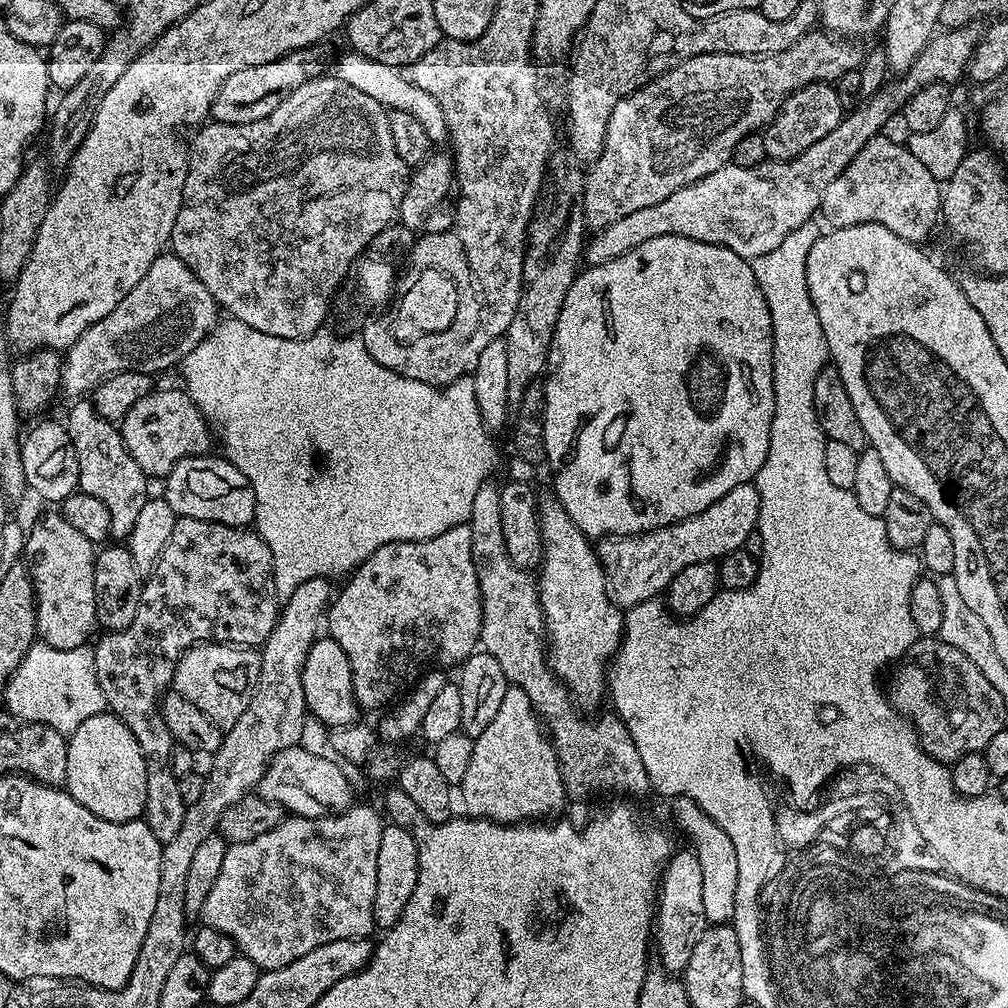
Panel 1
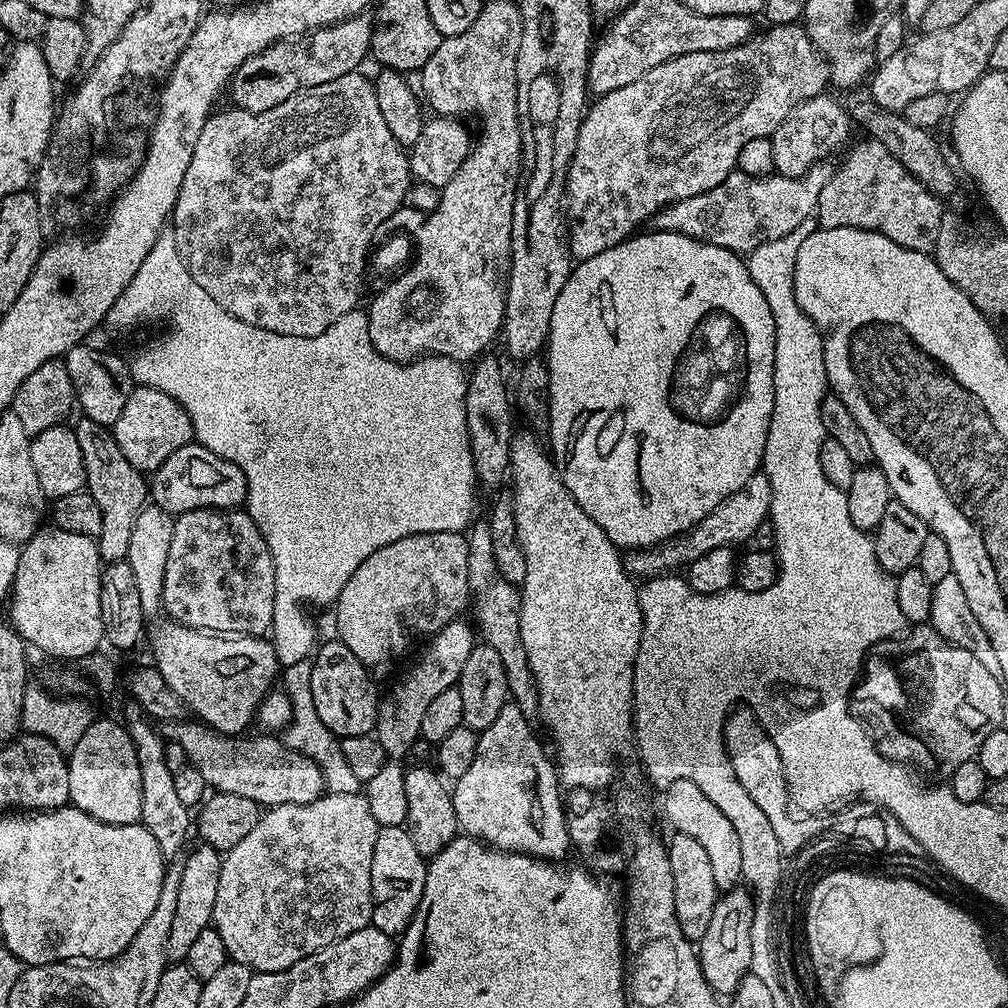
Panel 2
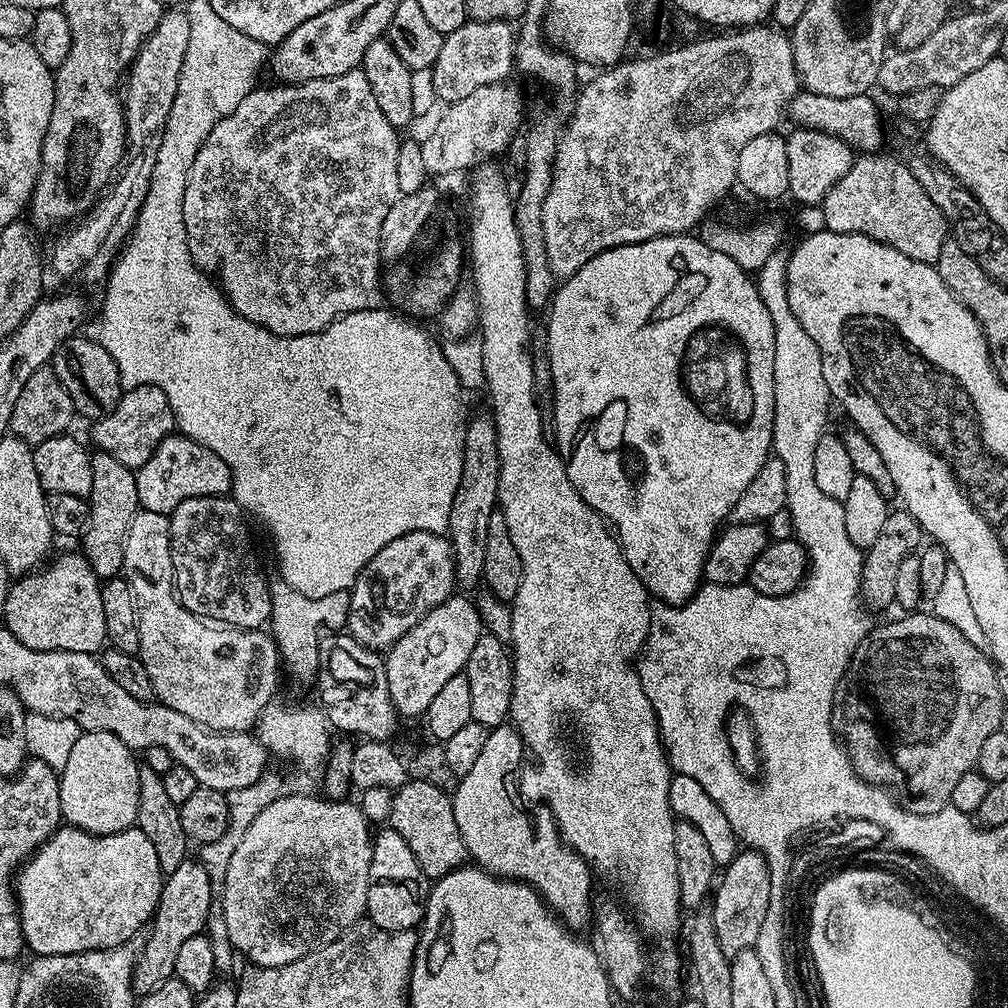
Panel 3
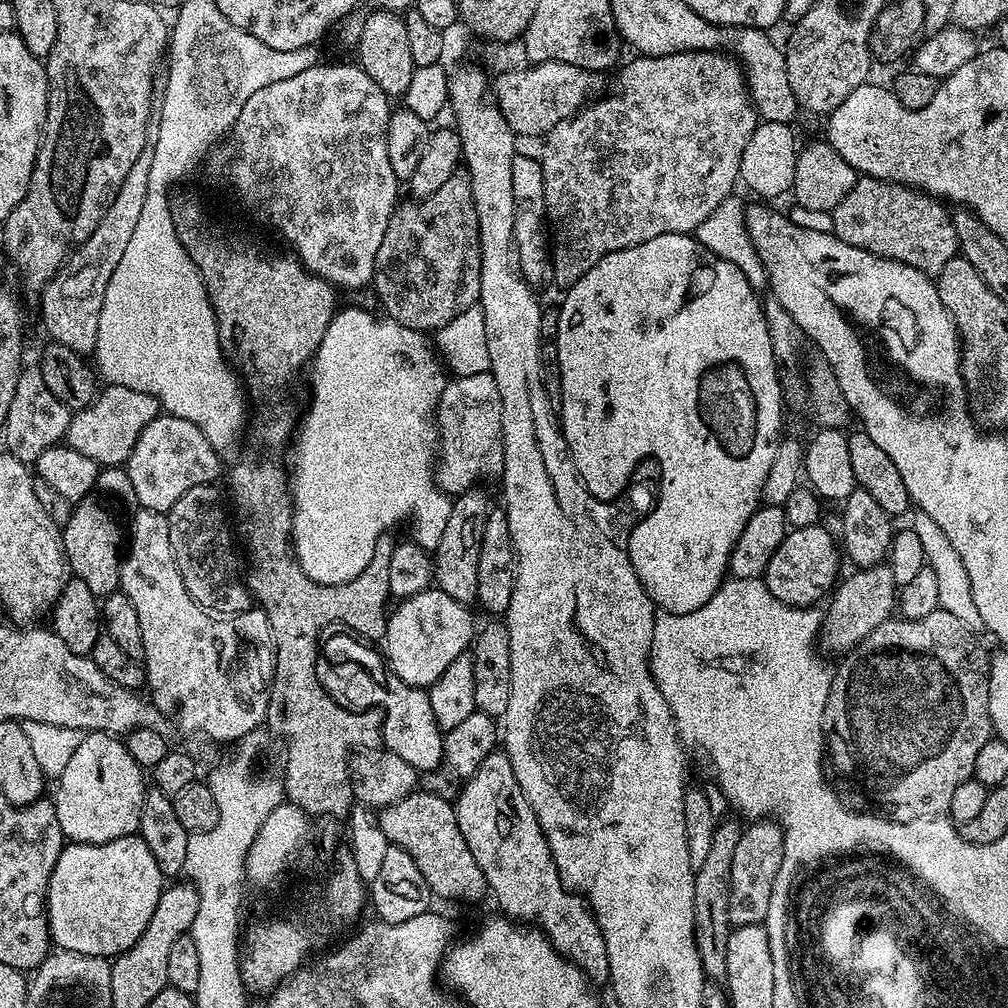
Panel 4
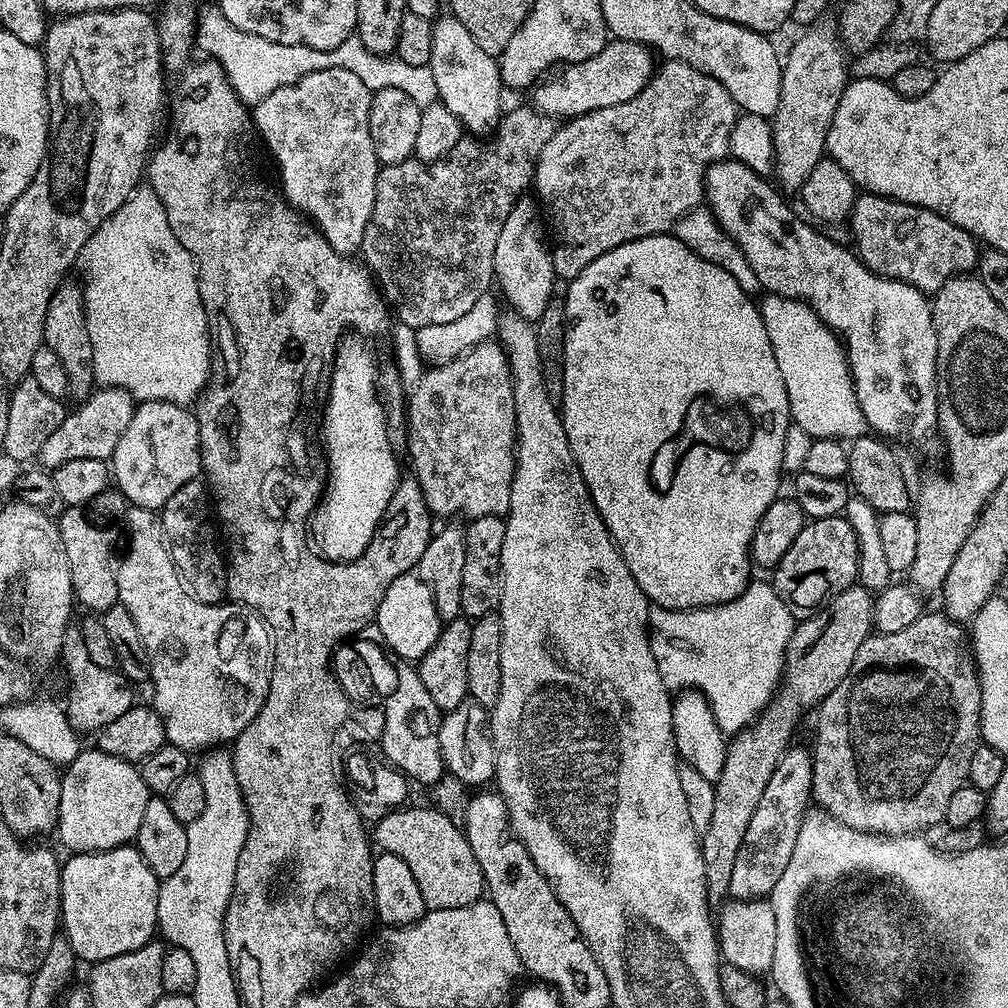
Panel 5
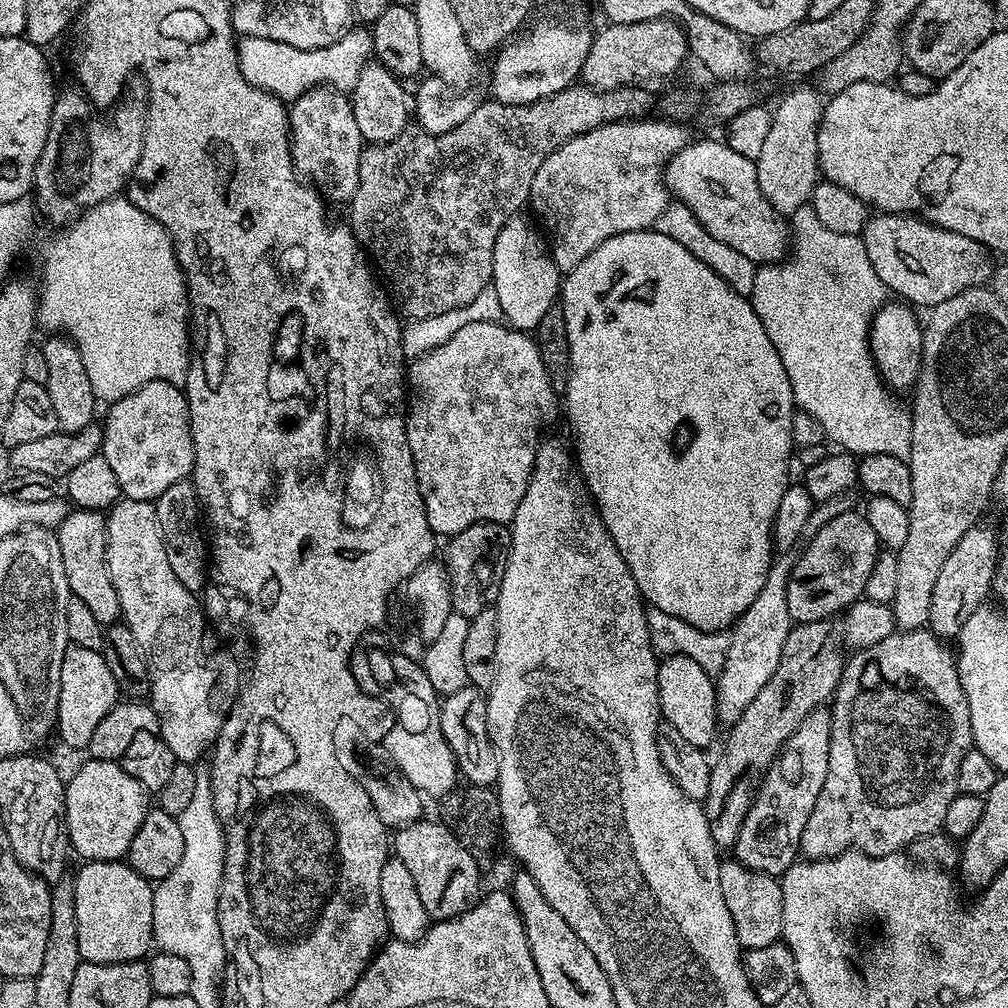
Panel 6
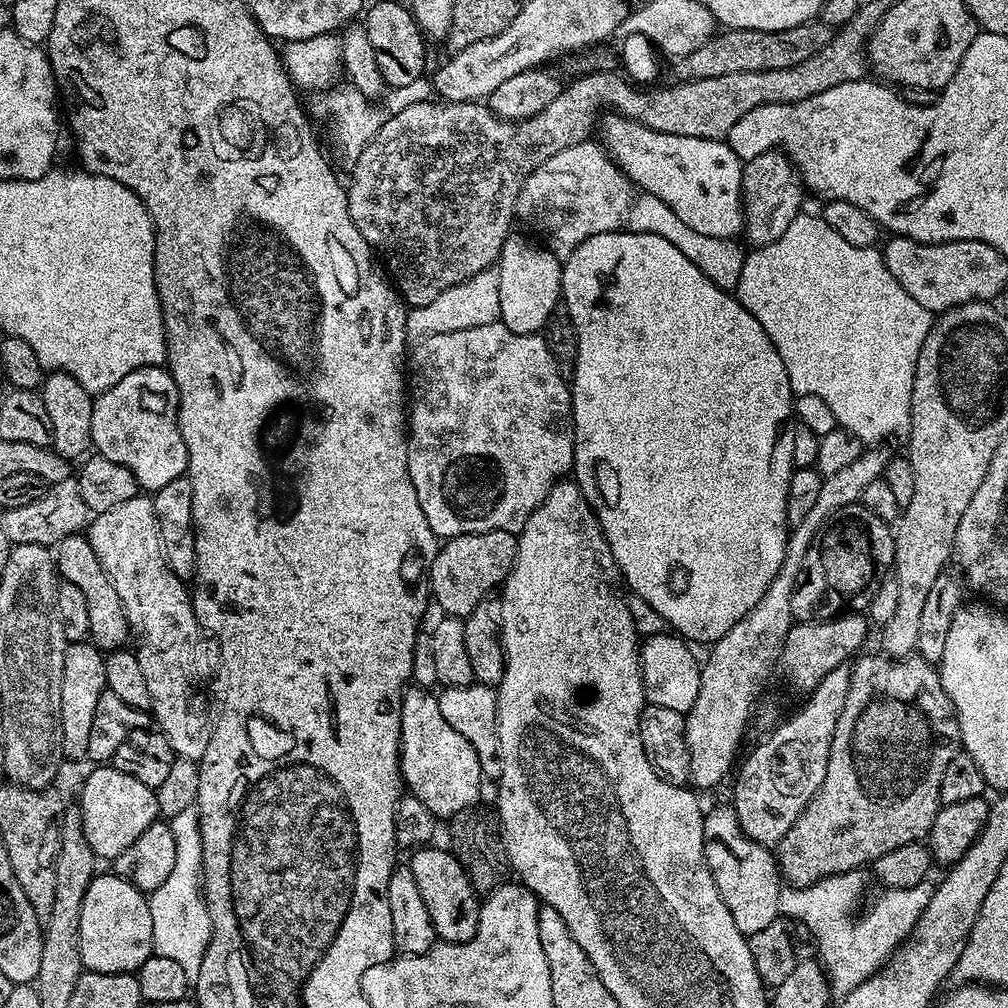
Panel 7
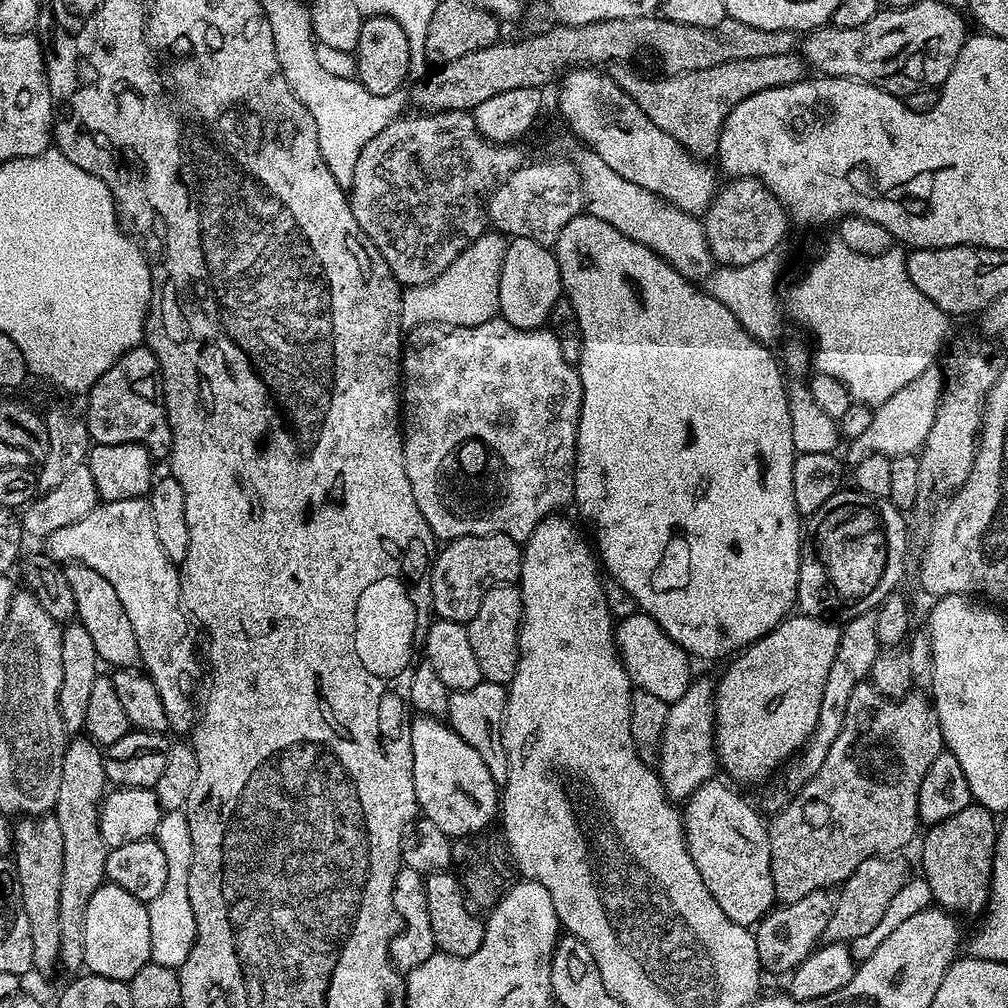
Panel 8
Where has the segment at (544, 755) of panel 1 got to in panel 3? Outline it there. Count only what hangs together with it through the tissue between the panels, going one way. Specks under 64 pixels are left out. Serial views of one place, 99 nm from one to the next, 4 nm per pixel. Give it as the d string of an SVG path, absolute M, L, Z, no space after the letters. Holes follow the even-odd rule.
M505 722L489 731L470 774L459 777L459 784L451 793L458 834L462 834L475 867L501 880L519 880L530 885L569 928L581 930L593 923L594 873L560 837L554 814L546 805L536 802L531 805L533 808L524 808L517 777L516 780L512 777L521 771L523 760L526 760L524 740L511 723Z

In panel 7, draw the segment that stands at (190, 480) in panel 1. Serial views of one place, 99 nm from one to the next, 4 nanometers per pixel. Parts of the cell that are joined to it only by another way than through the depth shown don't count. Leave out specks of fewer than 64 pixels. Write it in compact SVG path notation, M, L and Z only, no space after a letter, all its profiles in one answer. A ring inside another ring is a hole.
M167 367L130 370L126 378L114 382L110 390L99 393L92 401L92 448L112 462L126 466L134 474L137 485L145 493L154 494L188 471L186 442L182 442L178 426L179 405L178 386Z

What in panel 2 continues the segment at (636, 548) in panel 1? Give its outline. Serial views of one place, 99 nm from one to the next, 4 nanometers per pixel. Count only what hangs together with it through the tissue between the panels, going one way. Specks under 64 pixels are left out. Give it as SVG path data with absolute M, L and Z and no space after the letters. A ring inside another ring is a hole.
M763 470L756 472L730 498L718 502L706 518L702 518L694 525L690 532L683 536L675 536L651 550L632 550L623 557L624 567L636 578L651 578L671 573L673 570L683 569L694 563L702 554L710 554L710 550L718 550L729 546L737 546L751 541L752 535L762 523L769 519L768 511L772 501L772 487L770 478Z

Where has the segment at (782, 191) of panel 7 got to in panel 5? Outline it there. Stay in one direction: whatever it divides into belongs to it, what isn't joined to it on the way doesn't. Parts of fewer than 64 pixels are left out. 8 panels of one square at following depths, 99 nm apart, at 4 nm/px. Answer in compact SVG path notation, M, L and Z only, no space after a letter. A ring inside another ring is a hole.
M824 23L807 25L782 60L781 101L770 120L776 151L774 172L780 175L781 189L800 189L810 178L810 170L825 159L834 110L838 110L838 102L850 83L850 56L837 25Z

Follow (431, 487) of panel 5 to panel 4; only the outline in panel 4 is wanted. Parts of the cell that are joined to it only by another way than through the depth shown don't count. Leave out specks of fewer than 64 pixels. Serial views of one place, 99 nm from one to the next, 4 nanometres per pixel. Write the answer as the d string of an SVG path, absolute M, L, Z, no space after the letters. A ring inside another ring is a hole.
M492 373L458 376L445 383L434 413L438 455L434 461L436 485L455 498L477 487L479 480L495 481L504 470L502 398Z

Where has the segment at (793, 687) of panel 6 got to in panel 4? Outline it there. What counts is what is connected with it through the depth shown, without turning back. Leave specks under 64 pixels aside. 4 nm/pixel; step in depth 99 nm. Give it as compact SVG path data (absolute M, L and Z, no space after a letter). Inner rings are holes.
M887 563L876 564L873 568L852 570L849 573L848 577L845 575L837 583L827 601L828 609L826 607L823 609L822 619L819 621L818 644L825 653L826 651L840 652L839 654L851 652L869 634L878 630L882 622L893 619L898 608L898 589L894 582L894 574L890 574ZM724 818L717 823L714 838L702 866L694 869L694 922L696 923L696 945L698 958L702 958L702 970L705 977L712 982L720 982L728 975L726 970L726 942L730 925L730 862L734 862L734 850L742 831L739 819Z

